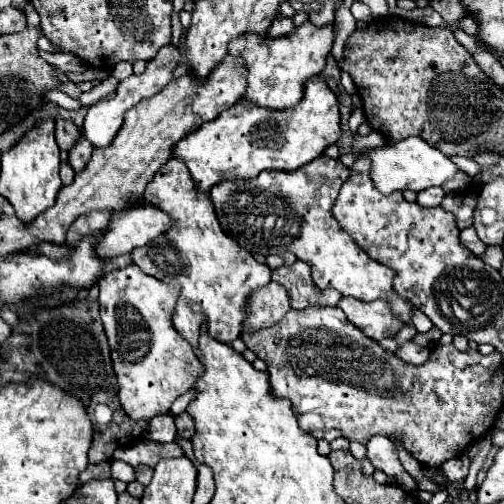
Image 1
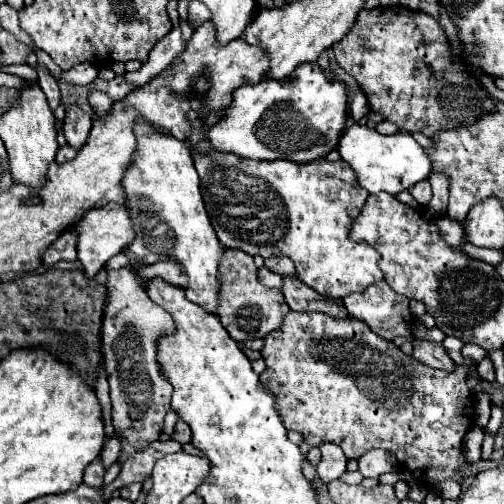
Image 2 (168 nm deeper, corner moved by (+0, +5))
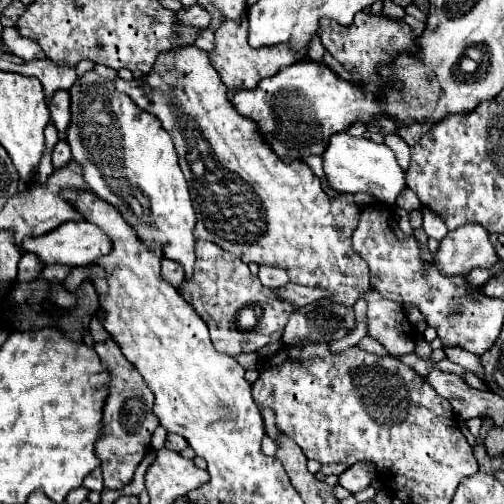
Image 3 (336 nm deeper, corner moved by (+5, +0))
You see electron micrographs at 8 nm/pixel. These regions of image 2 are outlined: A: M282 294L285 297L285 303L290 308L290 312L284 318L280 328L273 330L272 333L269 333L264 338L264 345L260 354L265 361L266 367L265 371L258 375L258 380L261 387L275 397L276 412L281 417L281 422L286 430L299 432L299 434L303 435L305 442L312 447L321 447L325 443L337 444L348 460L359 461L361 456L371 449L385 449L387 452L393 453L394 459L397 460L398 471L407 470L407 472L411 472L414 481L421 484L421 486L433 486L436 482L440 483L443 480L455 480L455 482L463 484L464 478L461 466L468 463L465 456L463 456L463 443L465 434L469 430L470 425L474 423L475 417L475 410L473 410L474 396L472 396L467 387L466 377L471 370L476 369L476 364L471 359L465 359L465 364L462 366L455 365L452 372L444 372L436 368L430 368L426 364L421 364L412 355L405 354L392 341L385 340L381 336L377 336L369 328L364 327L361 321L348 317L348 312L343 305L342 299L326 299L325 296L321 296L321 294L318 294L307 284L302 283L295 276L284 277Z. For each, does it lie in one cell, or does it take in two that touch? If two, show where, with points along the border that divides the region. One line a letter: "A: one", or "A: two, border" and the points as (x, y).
A: two, border (290, 311), (317, 311), (331, 315), (334, 318), (347, 317)

